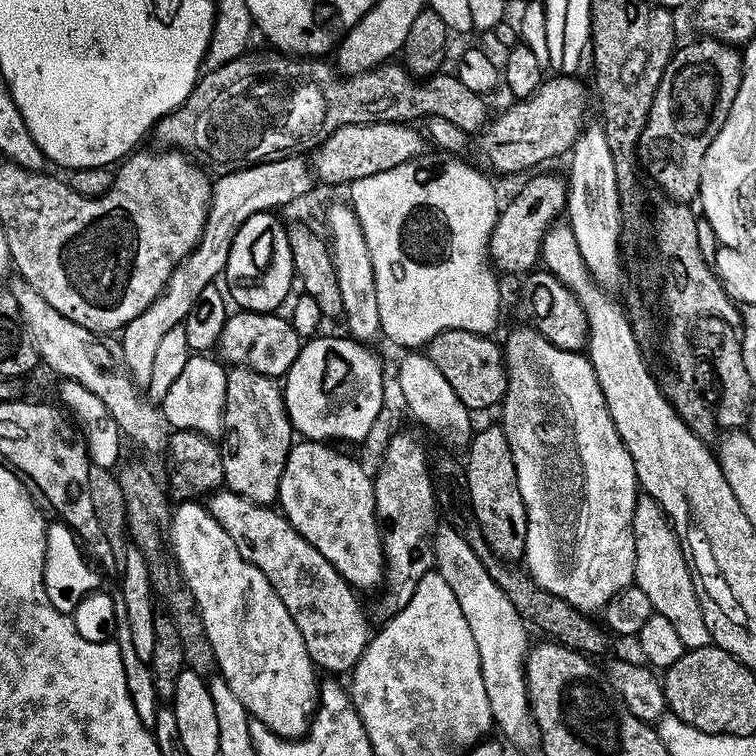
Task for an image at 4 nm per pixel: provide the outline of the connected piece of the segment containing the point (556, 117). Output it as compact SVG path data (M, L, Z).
M556 74L556 76L551 80L551 78L545 79L543 83L541 83L540 88L535 92L533 96L525 96L523 98L517 99L515 102L516 104L512 104L509 106L508 109L505 110L501 116L493 115L491 119L485 123L482 129L482 135L479 137L480 140L480 152L482 155L488 159L488 164L490 167L493 168L496 172L524 172L527 173L529 170L527 168L532 168L535 164L540 164L543 160L552 160L555 156L560 156L569 151L571 149L573 142L575 142L576 137L580 135L582 131L582 123L580 124L580 119L584 116L584 88L582 85L579 84L578 81L575 80L572 76L560 76L564 74Z

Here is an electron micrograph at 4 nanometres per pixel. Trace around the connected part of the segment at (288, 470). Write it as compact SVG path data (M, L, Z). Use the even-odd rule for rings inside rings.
M314 440L293 443L280 479L279 511L298 535L306 538L306 542L310 542L310 546L314 546L314 550L318 550L318 554L322 554L322 558L326 558L326 562L330 562L330 566L342 574L347 584L357 590L376 588L379 584L381 587L386 580L386 565L380 523L376 520L373 477L370 472L368 476L367 470L358 461L332 448L335 447Z

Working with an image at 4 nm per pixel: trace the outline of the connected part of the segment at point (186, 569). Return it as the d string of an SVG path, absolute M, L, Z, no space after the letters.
M180 502L180 505L173 510L172 525L169 528L167 525L166 536L167 539L168 536L172 539L170 552L180 569L181 577L186 581L188 593L192 595L192 603L198 609L198 612L200 608L200 620L204 623L204 632L208 635L208 644L212 647L213 654L216 655L216 664L220 667L217 668L219 675L224 677L224 680L230 686L230 690L234 690L234 694L238 694L238 698L253 719L260 720L268 729L278 733L284 739L299 739L307 733L311 725L311 719L319 707L318 672L313 665L310 654L306 650L306 644L302 642L302 634L298 630L298 626L294 626L294 618L290 618L290 610L286 610L282 598L278 598L278 594L270 586L266 574L262 574L262 570L258 570L258 566L254 566L249 560L242 558L242 554L238 550L238 546L230 538L230 534L226 534L226 530L222 530L222 526L210 515L203 503L188 503L192 502Z

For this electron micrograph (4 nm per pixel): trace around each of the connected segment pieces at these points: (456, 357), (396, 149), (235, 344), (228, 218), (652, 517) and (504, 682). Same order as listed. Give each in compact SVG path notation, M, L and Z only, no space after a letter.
M462 330L442 331L435 336L426 348L426 354L438 366L469 411L478 412L503 401L508 389L507 365L504 363L501 345L491 337L481 333Z
M407 123L399 124L351 124L342 126L334 134L315 145L316 152L310 159L310 168L324 184L350 186L356 180L370 178L370 174L382 174L394 170L406 162L417 159L426 144L425 137L415 132Z
M236 310L222 326L218 356L232 368L249 368L263 376L283 378L298 358L302 338L294 330L291 319L280 317L276 312L249 312Z
M288 154L283 158L273 158L267 162L231 172L219 177L212 184L212 200L208 203L208 217L196 247L174 269L160 297L150 302L150 306L146 306L146 310L142 310L142 314L138 314L138 318L134 318L134 322L127 324L119 333L118 343L128 367L128 375L137 386L145 386L150 382L150 374L154 371L154 357L158 351L158 341L169 330L174 330L174 326L183 324L184 319L188 317L190 306L194 306L194 298L198 298L198 294L202 294L202 290L206 290L206 286L223 273L228 264L230 246L242 222L246 222L246 218L254 214L276 210L279 204L288 204L291 200L306 195L308 176L310 180L309 165L305 161L303 164L302 161L295 160L292 154Z
M645 494L637 495L632 529L636 551L635 587L640 588L646 598L650 598L655 615L665 616L674 622L674 630L678 630L678 638L684 643L685 649L709 647L713 643L712 636L703 620L702 606L689 568L689 557L654 498Z
M437 527L432 548L436 551L435 571L440 571L439 579L450 586L450 590L454 590L458 606L462 606L462 614L466 614L466 626L470 626L470 634L474 634L482 678L486 682L486 696L490 698L492 718L497 729L500 728L510 741L520 746L535 745L539 728L531 716L528 677L524 674L524 662L530 647L529 629L524 617L518 614L518 610L514 610L510 598L502 594L494 578L490 578L486 566L482 566L478 554L470 550L466 538L462 538L455 527Z

